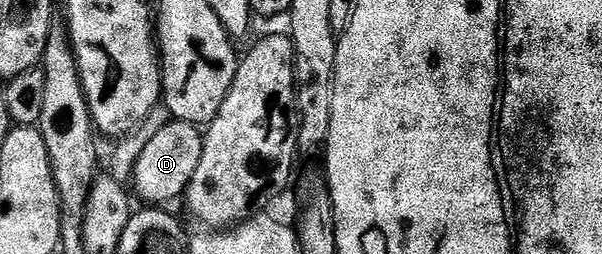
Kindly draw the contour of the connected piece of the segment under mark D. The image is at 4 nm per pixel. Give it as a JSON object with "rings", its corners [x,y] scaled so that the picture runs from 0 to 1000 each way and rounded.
{"rings":[[[271,480],[261,524],[249,535],[246,571],[239,571],[239,602],[233,602],[221,630],[221,764],[229,764],[243,807],[282,807],[276,799],[287,783],[301,787],[326,681],[326,650],[332,650],[337,543],[337,520],[324,488]]]}

